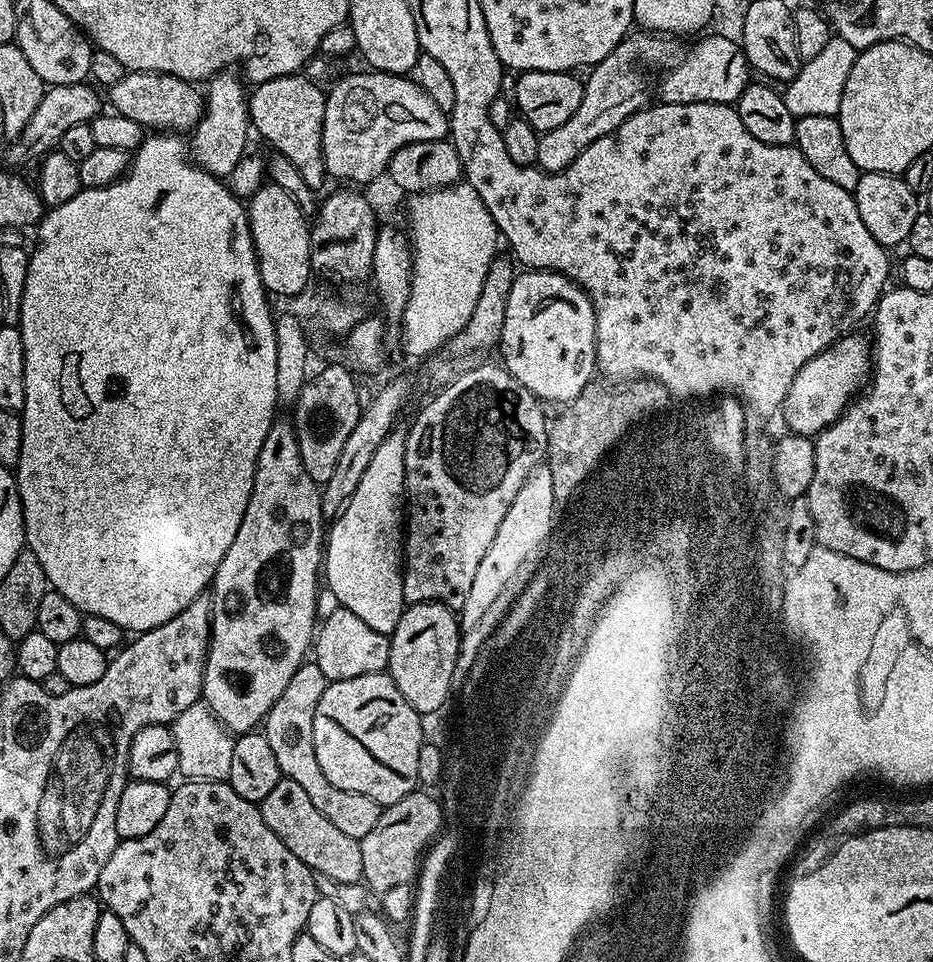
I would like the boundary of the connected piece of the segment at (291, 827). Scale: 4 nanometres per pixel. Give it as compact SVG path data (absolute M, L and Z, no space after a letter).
M281 778L274 790L259 801L258 807L266 826L270 826L270 830L274 830L282 842L286 842L286 850L302 858L302 862L306 862L306 866L317 876L351 884L363 881L360 841L350 838L350 834L342 834L338 826L333 826L319 810L314 810L310 798L303 792L302 786L298 786L298 782Z

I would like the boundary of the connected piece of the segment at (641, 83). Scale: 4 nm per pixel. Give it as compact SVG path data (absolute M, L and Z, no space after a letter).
M636 30L625 36L613 52L602 58L602 62L594 65L587 73L588 80L586 76L583 81L584 93L582 102L578 102L578 110L574 110L574 114L570 114L562 126L539 133L536 164L540 171L561 172L563 168L568 168L574 158L586 150L586 146L598 142L598 138L622 126L626 118L649 107L648 76L655 77L661 70L673 68L682 59L682 47L676 40L679 39L668 34Z

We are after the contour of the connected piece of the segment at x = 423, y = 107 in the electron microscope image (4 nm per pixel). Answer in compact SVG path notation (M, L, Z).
M363 70L344 76L324 97L322 158L329 177L352 186L364 186L383 177L390 158L402 146L442 140L450 132L449 113L438 110L434 98L407 75Z

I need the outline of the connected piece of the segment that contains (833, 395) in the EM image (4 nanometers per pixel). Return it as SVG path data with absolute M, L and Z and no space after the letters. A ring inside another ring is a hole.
M856 335L841 336L831 348L822 350L822 354L810 358L810 362L802 366L798 379L790 386L782 409L782 417L795 435L812 438L829 428L869 383L872 374L870 344Z

